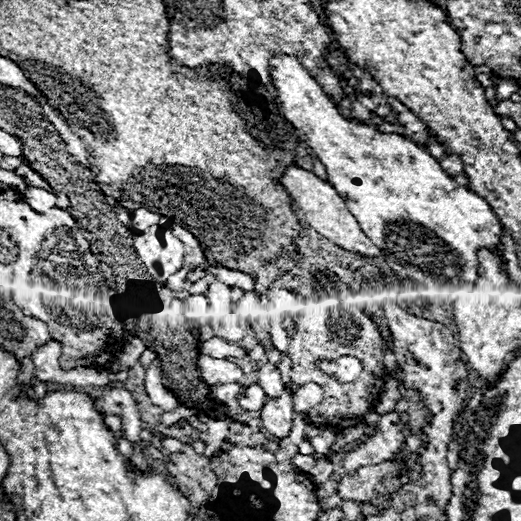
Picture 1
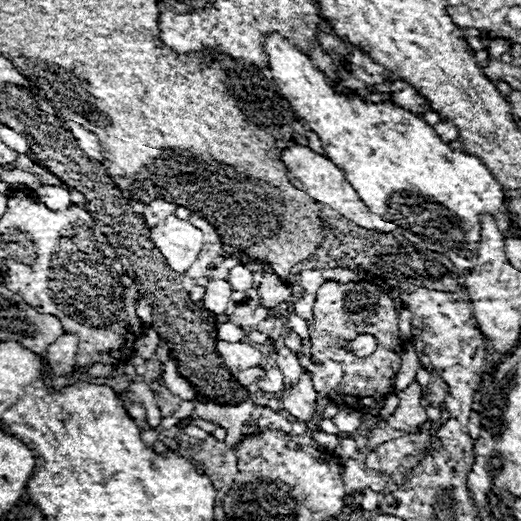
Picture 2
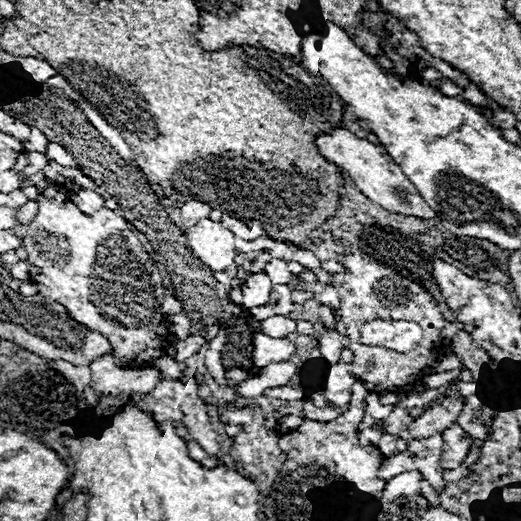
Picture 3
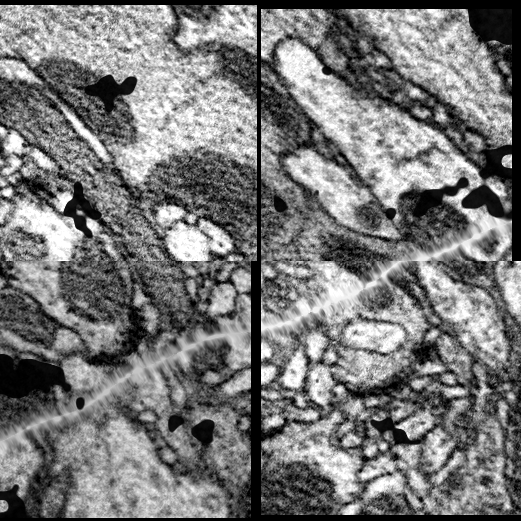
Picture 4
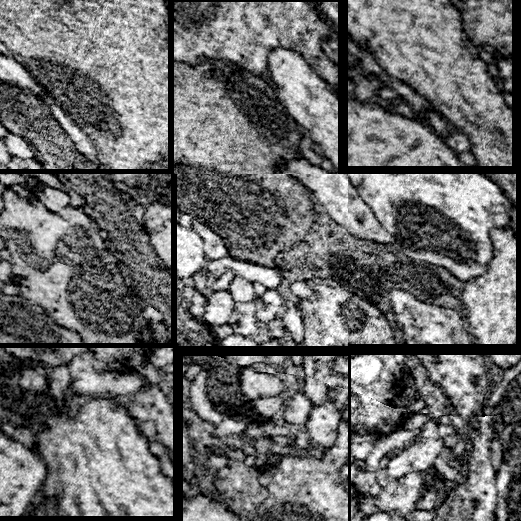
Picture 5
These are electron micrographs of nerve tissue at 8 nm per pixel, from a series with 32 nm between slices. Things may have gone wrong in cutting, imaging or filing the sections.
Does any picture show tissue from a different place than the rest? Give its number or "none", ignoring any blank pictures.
none

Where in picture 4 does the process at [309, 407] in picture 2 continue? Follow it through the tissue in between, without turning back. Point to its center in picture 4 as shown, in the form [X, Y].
[318, 387]

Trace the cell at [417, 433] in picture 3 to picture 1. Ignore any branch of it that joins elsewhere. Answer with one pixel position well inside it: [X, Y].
[387, 440]

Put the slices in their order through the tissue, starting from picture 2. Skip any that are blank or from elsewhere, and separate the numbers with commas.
2, 1, 5, 3, 4

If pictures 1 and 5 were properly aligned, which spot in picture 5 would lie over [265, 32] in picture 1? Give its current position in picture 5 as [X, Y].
[265, 30]

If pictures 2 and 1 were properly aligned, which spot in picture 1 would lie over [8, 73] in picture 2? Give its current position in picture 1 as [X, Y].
[18, 81]

